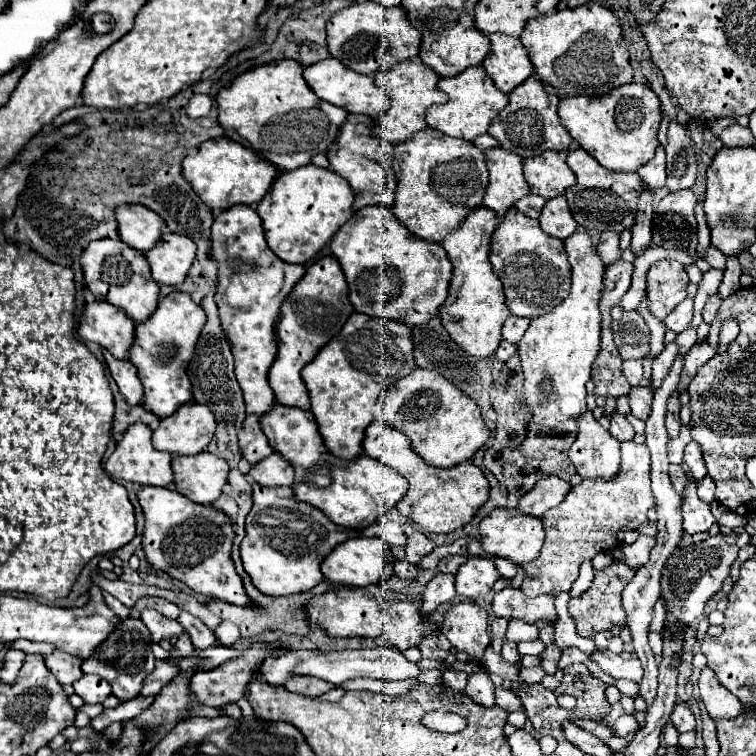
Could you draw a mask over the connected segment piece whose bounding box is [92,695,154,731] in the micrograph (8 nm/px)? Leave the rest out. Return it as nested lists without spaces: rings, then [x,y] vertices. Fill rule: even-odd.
[[[150,695],[150,697],[136,697],[136,699],[132,699],[132,701],[122,703],[122,705],[116,707],[116,709],[106,709],[100,717],[96,717],[96,719],[92,721],[92,729],[102,731],[102,729],[106,729],[110,723],[114,723],[114,721],[134,719],[134,717],[138,717],[144,709],[148,709],[148,707],[152,705],[152,701],[154,701],[154,695]]]

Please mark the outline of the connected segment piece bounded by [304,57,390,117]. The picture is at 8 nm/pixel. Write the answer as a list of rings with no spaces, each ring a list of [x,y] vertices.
[[[328,57],[320,63],[314,63],[310,67],[304,69],[304,79],[306,83],[310,85],[310,89],[322,99],[322,101],[328,101],[336,107],[342,107],[346,109],[348,113],[354,113],[354,115],[368,115],[368,117],[378,117],[380,113],[386,113],[388,111],[388,105],[390,105],[390,99],[388,95],[374,83],[374,79],[370,75],[358,75],[358,73],[352,73],[350,69],[344,69],[344,65],[340,65],[340,61]]]

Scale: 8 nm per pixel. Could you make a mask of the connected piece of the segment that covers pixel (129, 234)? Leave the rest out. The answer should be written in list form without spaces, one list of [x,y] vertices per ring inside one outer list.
[[[118,205],[114,213],[118,221],[118,235],[126,245],[146,253],[160,239],[164,221],[160,221],[160,215],[150,209],[142,205]]]

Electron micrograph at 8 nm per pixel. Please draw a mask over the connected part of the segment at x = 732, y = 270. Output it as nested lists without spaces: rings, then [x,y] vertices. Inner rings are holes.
[[[728,259],[724,279],[722,279],[720,287],[718,287],[718,297],[720,299],[726,299],[726,297],[730,297],[732,293],[736,293],[740,289],[740,275],[742,275],[742,271],[740,271],[738,259]]]

